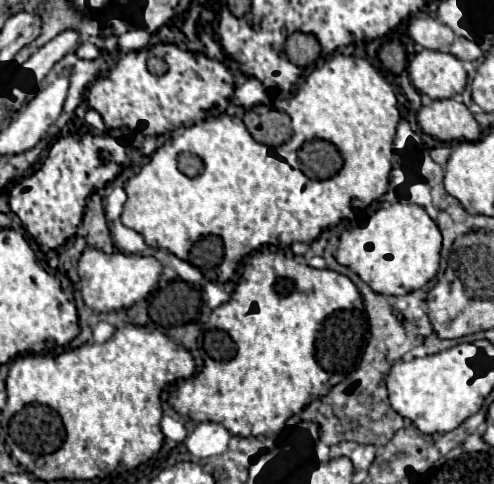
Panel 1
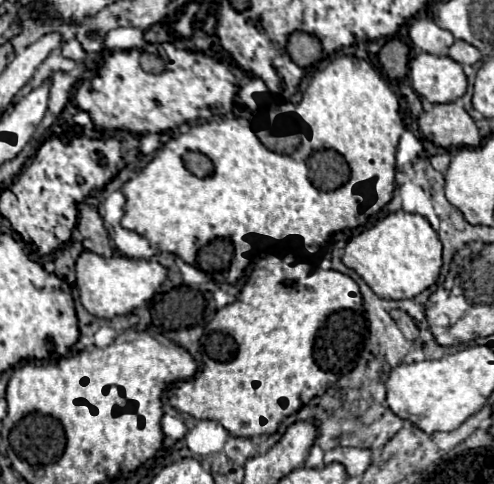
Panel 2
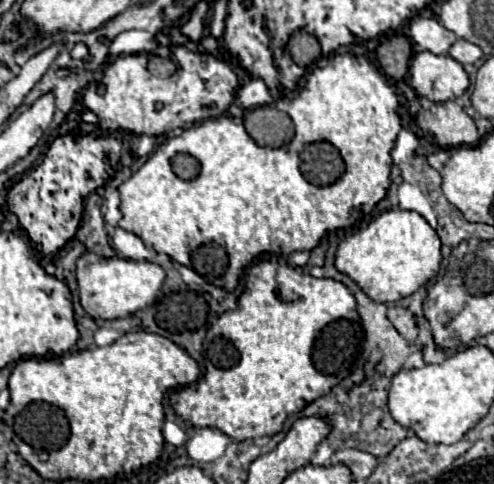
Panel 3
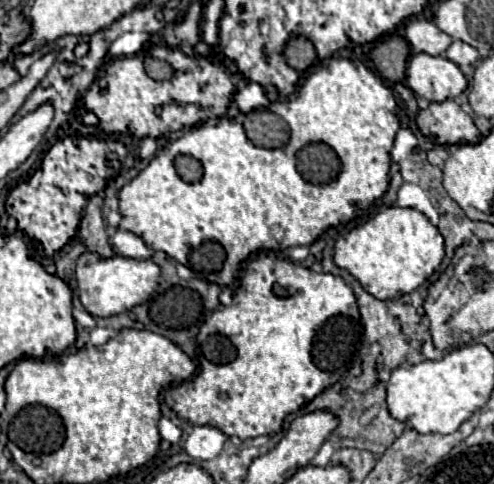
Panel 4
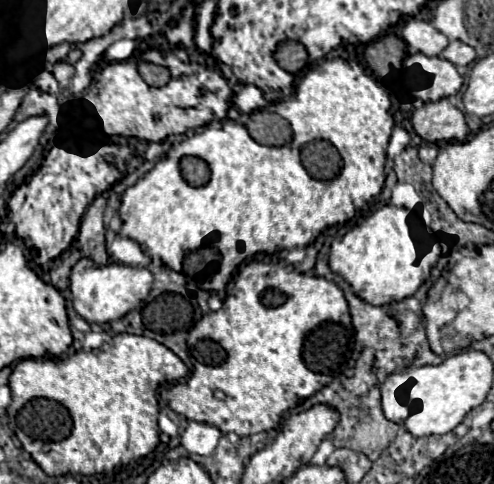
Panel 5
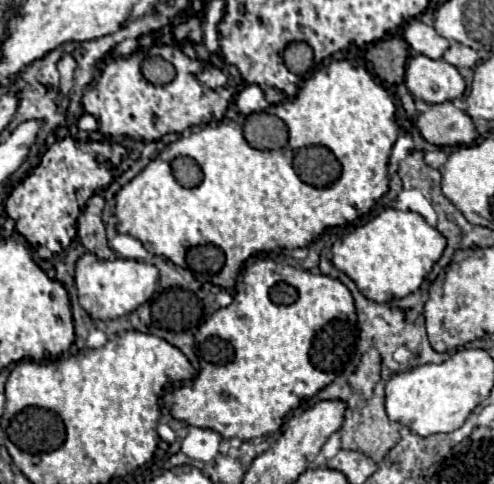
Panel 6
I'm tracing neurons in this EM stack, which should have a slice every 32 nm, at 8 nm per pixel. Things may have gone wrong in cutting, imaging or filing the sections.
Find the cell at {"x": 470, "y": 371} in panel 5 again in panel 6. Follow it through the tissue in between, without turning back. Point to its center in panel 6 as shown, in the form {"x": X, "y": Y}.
{"x": 437, "y": 398}

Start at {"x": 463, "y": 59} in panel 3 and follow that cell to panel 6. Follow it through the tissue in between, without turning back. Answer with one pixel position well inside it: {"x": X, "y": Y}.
{"x": 459, "y": 54}

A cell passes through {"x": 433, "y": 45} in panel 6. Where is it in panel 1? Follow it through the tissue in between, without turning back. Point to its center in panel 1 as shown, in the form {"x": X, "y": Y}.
{"x": 432, "y": 35}

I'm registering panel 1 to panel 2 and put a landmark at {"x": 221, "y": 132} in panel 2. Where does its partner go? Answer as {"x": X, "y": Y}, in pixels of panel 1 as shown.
{"x": 213, "y": 132}

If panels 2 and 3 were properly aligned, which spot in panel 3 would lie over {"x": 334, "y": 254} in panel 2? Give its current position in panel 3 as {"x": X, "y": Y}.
{"x": 328, "y": 258}

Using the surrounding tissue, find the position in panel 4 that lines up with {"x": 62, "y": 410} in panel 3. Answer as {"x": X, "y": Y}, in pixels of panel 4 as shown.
{"x": 57, "y": 412}

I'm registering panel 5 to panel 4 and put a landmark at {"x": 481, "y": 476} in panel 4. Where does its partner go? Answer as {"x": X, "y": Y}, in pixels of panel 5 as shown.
{"x": 474, "y": 478}

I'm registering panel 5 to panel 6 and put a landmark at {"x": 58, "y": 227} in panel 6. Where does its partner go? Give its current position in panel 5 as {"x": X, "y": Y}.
{"x": 57, "y": 231}

